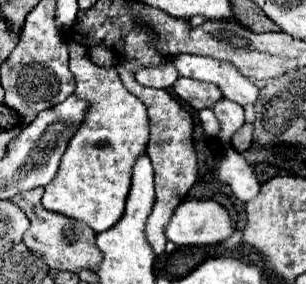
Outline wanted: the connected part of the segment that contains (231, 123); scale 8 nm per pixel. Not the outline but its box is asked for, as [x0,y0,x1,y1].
[212,98,244,144]

